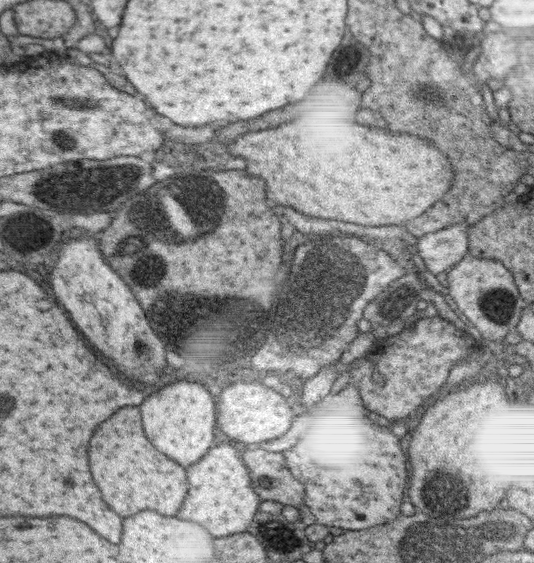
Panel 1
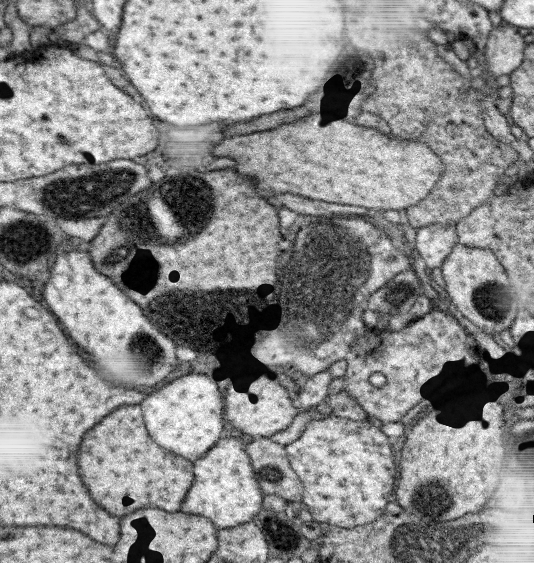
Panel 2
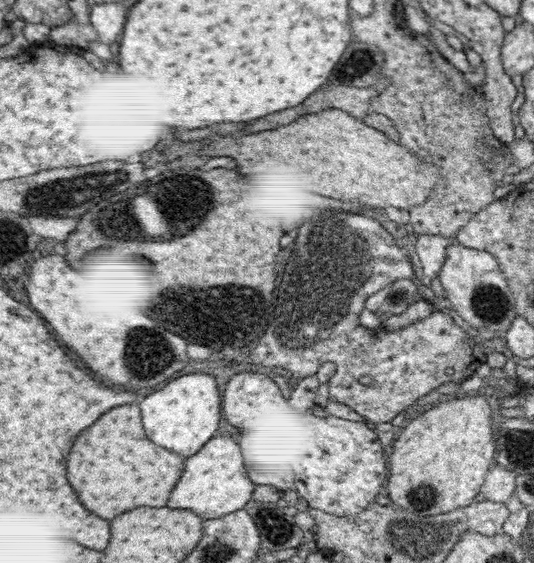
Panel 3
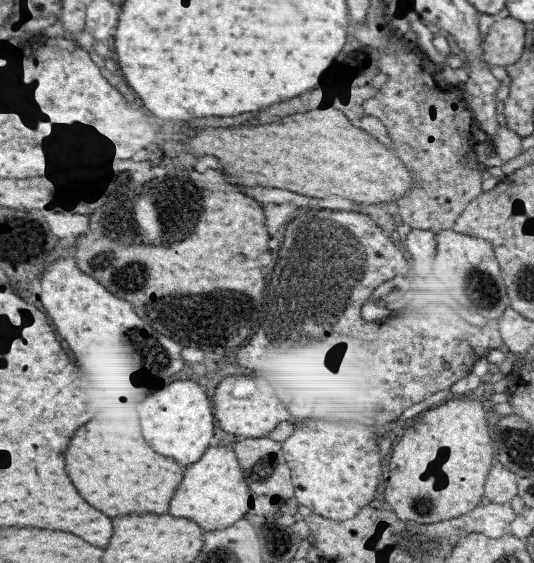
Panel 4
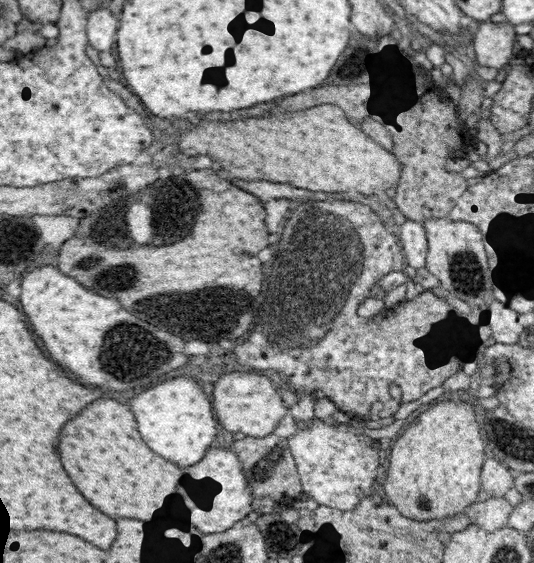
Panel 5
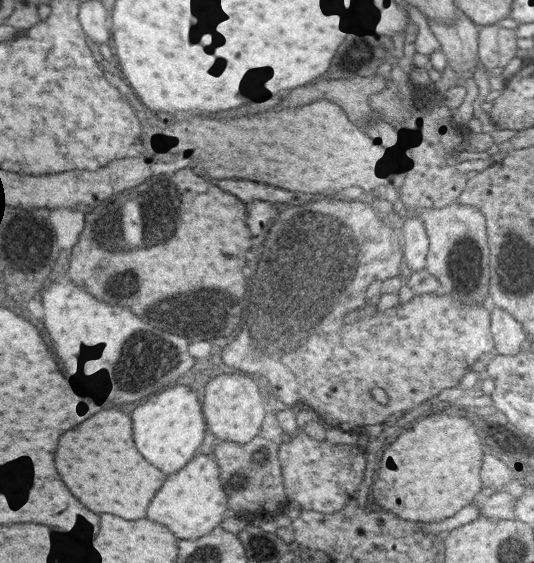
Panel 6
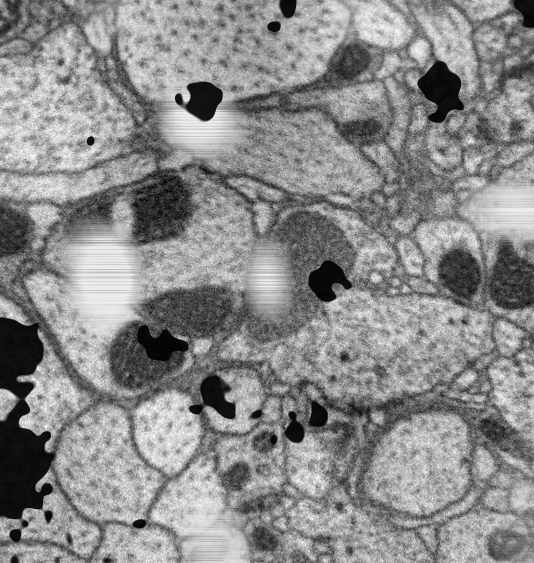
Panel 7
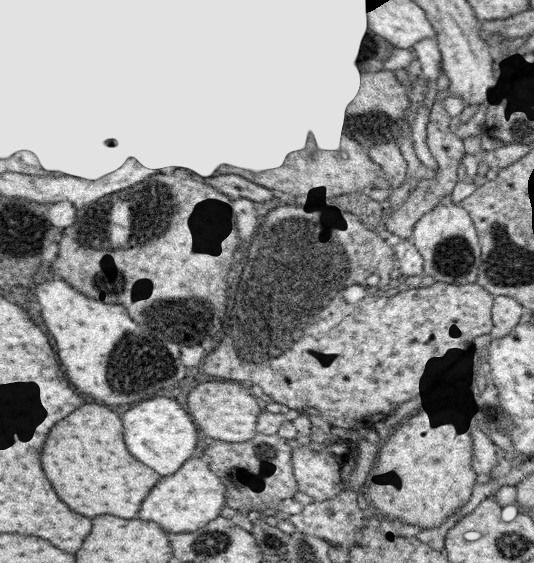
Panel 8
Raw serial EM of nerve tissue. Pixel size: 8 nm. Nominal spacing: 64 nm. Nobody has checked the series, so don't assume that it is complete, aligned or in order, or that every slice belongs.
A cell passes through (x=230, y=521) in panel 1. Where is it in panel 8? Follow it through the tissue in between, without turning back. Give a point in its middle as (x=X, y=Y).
(x=184, y=502)

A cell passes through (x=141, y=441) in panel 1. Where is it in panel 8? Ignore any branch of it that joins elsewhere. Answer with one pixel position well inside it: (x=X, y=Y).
(x=85, y=456)

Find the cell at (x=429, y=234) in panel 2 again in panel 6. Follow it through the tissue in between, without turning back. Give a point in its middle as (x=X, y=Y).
(x=416, y=247)

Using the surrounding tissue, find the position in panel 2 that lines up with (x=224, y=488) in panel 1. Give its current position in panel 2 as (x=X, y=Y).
(x=235, y=479)

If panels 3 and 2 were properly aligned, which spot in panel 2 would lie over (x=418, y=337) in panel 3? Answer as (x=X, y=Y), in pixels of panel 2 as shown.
(x=420, y=331)

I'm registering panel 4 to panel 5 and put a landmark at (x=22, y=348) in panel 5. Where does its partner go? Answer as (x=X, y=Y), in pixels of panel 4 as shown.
(x=43, y=353)

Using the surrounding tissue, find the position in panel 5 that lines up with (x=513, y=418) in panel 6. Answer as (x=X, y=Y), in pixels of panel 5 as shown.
(x=508, y=410)

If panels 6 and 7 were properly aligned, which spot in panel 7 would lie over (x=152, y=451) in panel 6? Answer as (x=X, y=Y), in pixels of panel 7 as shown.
(x=157, y=451)

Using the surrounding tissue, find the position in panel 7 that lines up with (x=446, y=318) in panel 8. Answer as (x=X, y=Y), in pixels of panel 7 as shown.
(x=445, y=331)

